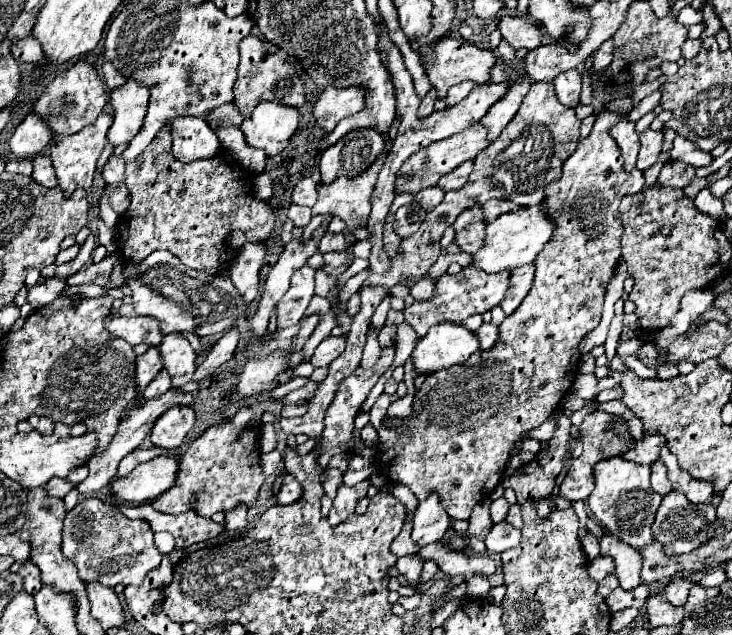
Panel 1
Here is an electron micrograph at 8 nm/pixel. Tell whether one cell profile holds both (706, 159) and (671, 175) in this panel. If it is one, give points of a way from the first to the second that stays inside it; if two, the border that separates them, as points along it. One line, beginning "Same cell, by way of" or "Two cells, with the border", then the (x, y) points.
Two cells, with the border (671, 161), (681, 160), (683, 163), (690, 164), (690, 166), (693, 166), (696, 169)

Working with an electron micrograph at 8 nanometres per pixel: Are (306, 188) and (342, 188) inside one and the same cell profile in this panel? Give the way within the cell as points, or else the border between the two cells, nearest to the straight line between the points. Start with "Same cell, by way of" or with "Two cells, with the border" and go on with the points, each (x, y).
Two cells, with the border (311, 209), (316, 205), (318, 199), (318, 180)

